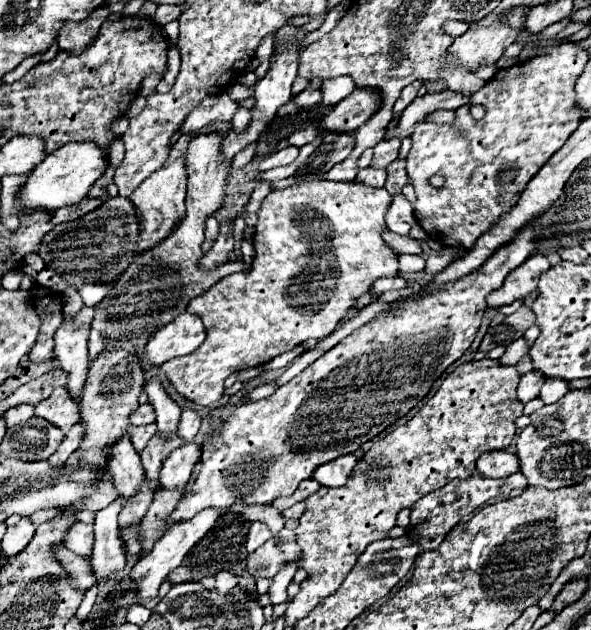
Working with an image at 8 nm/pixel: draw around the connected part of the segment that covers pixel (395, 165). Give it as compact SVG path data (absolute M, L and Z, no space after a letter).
M395 160L391 162L391 166L387 166L387 182L385 188L387 190L401 190L407 184L407 172L405 172L405 160Z

